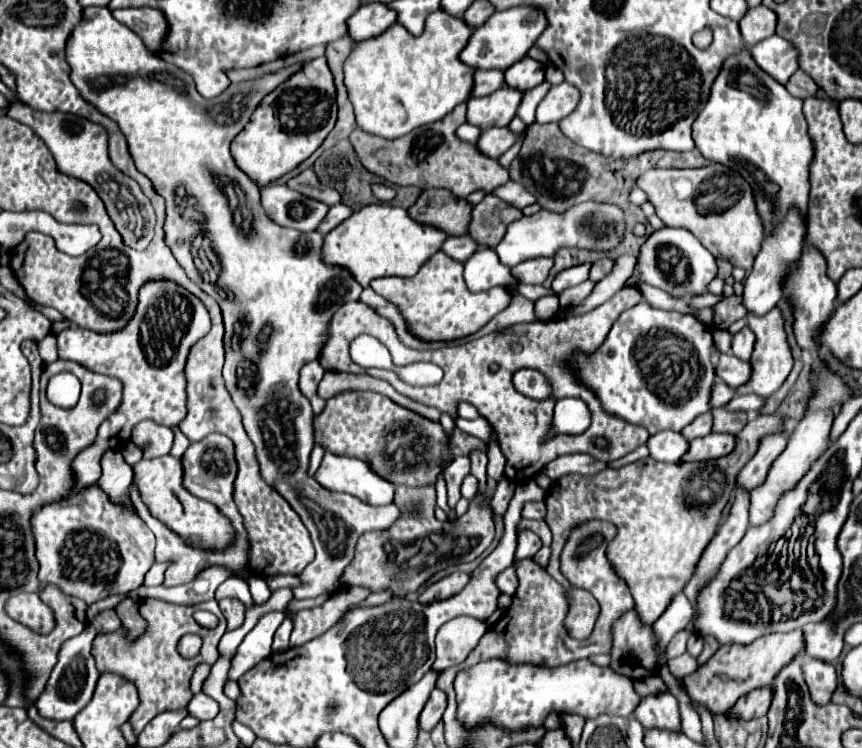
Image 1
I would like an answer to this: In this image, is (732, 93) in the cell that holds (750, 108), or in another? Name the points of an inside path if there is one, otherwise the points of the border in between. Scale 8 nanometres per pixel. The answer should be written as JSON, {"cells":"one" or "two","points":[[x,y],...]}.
{"cells":"one","points":[[744,97]]}

